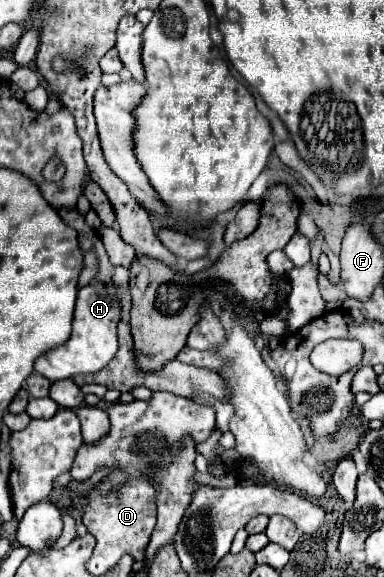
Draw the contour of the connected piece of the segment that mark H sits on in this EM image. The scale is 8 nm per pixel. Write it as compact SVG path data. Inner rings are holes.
M94 280L84 288L80 288L70 340L54 348L52 352L40 356L34 362L34 370L46 376L50 382L56 382L64 378L74 378L76 374L94 374L106 368L108 362L118 352L118 322L122 320L120 290L122 288L116 286L114 282L102 284L100 280Z

